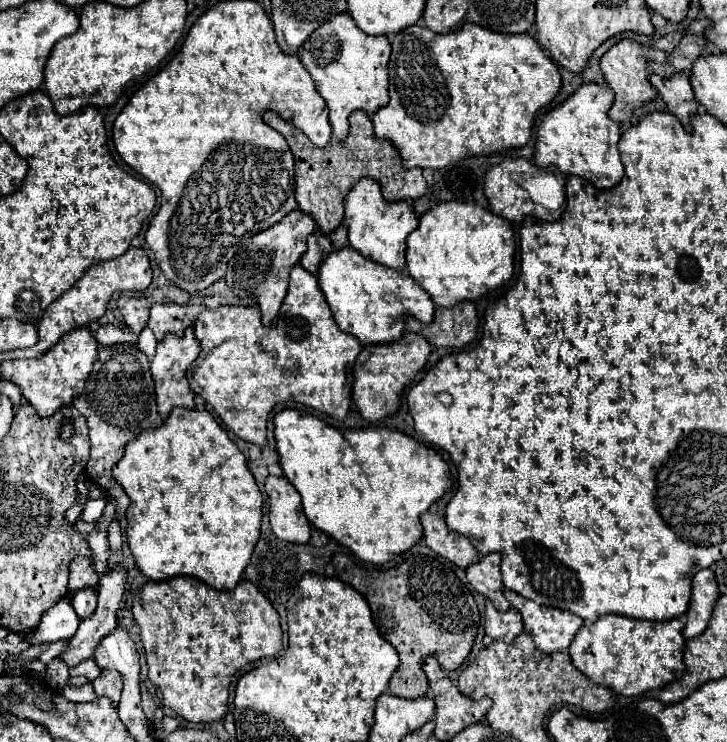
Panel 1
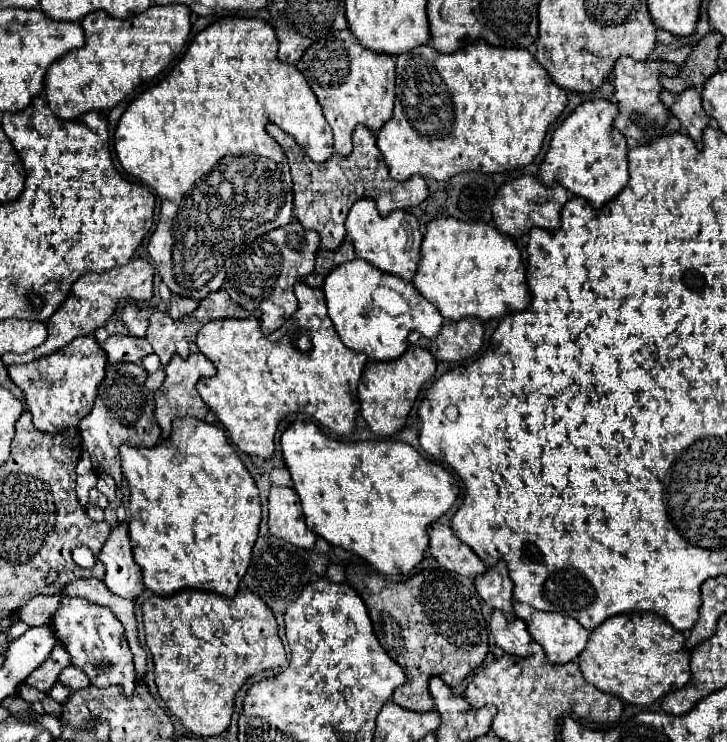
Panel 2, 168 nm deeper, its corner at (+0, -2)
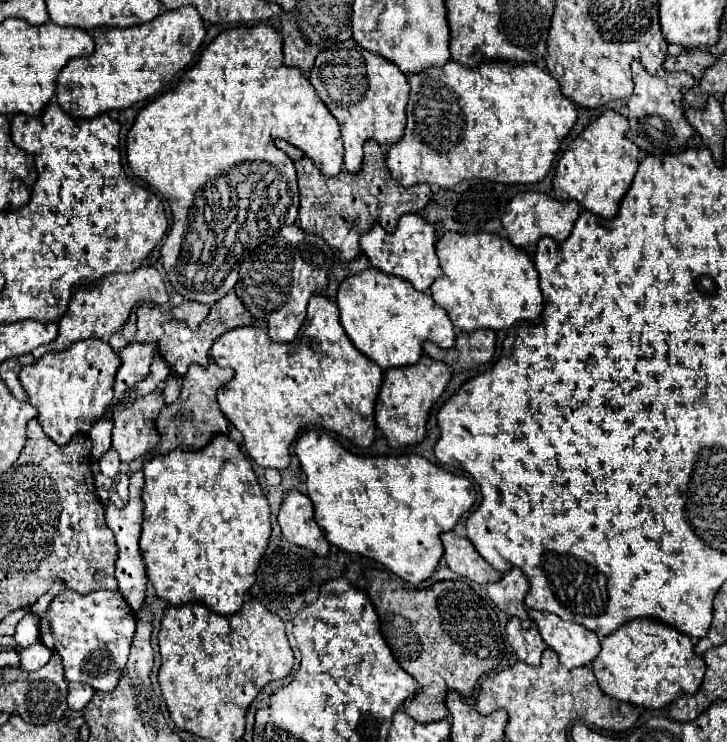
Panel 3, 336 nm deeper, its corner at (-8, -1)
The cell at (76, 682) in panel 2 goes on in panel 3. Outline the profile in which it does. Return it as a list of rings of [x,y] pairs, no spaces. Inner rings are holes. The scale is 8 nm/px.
[[[69,682],[67,688],[67,704],[71,710],[83,710],[85,704],[93,698],[95,690],[89,688],[89,684],[85,682]]]

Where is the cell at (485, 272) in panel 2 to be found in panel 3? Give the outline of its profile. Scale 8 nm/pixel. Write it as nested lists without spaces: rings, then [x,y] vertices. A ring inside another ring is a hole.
[[[445,232],[435,250],[443,276],[431,284],[429,292],[459,330],[501,330],[511,328],[519,320],[537,322],[541,318],[543,296],[535,264],[521,248],[513,248],[507,238],[491,232],[479,232],[477,236]]]

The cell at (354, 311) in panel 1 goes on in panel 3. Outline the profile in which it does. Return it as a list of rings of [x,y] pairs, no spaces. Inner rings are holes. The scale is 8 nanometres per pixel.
[[[367,268],[345,278],[337,290],[337,306],[351,342],[383,370],[415,364],[421,358],[421,344],[425,340],[441,348],[455,344],[455,326],[427,292],[417,292],[409,282],[401,282],[377,268]]]

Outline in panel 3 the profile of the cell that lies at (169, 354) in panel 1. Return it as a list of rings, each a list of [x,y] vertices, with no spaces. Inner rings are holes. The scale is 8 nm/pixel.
[[[211,360],[209,368],[199,364],[191,364],[189,372],[183,376],[183,388],[179,398],[173,404],[167,404],[165,410],[157,418],[157,430],[161,432],[161,454],[169,454],[173,450],[201,450],[215,432],[227,434],[227,418],[219,410],[215,394],[219,386],[227,384],[233,378],[231,368],[221,368]]]

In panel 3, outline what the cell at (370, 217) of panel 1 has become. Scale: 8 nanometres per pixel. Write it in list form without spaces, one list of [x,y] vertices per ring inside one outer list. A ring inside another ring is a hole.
[[[417,214],[401,216],[393,232],[387,232],[381,224],[375,224],[371,230],[363,232],[361,250],[367,254],[373,268],[381,268],[381,272],[399,276],[421,292],[429,290],[431,282],[441,276],[439,260],[435,254],[435,228]]]

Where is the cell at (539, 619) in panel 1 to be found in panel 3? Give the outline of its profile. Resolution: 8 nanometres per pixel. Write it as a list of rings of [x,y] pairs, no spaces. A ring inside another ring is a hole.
[[[529,608],[527,614],[537,624],[545,644],[557,652],[559,662],[565,668],[587,666],[599,654],[601,646],[595,632],[589,632],[585,626],[571,620],[561,620],[551,612]]]

